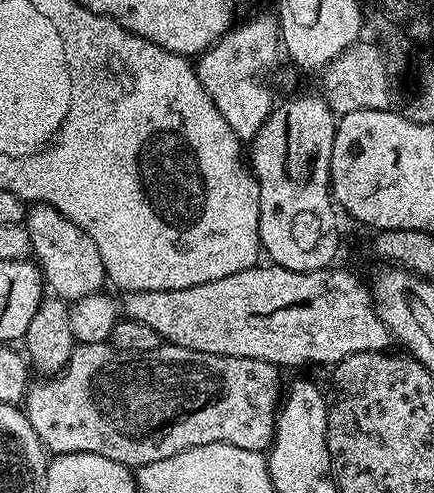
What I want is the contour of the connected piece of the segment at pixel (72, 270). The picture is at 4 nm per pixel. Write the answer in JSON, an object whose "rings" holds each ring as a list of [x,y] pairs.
{"rings":[[[45,203],[29,206],[24,222],[28,231],[33,260],[36,262],[49,292],[67,303],[83,299],[86,295],[99,292],[107,284],[104,259],[96,251],[96,243],[72,219],[68,219],[56,207]]]}

